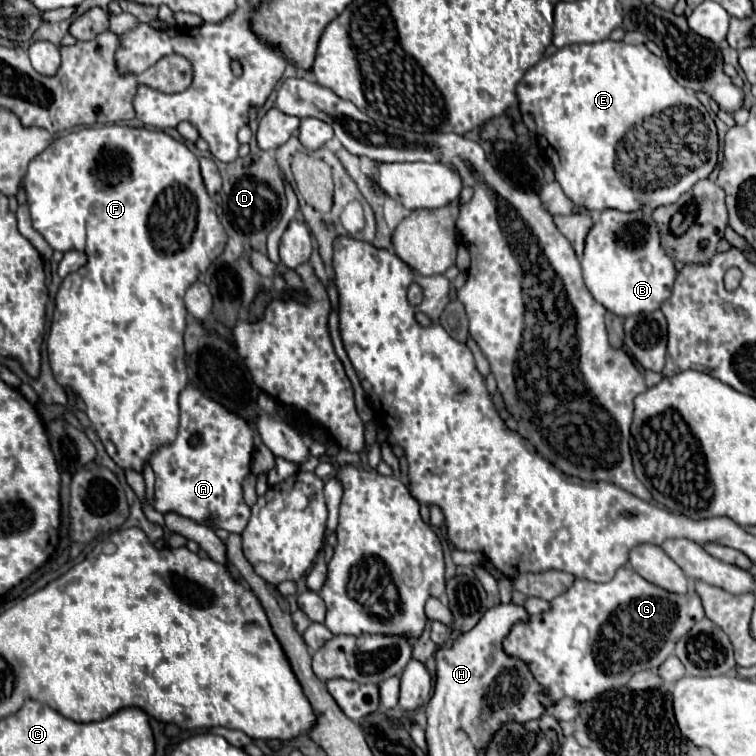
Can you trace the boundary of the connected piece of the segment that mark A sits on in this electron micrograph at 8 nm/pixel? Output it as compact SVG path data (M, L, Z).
M186 386L180 394L180 428L178 438L172 446L164 446L158 452L152 454L152 470L156 474L156 486L154 486L154 508L160 514L176 512L184 518L190 518L192 522L210 526L214 530L224 528L228 532L240 534L248 520L250 520L250 506L242 498L242 480L250 472L250 460L254 452L254 432L242 418L236 414L230 414L228 410L222 410L218 402L210 402L200 390L194 390L194 386Z

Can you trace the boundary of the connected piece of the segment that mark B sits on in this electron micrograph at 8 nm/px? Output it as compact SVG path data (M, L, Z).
M650 208L628 214L620 210L604 210L586 238L582 272L584 284L594 300L622 318L658 310L670 296L676 278L674 260L662 254Z

